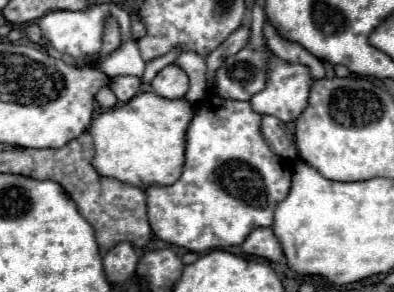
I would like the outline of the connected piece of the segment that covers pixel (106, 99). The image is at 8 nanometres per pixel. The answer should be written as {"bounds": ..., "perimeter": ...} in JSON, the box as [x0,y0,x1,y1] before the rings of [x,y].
{"bounds":[96,86,118,108],"perimeter":[[[108,86],[100,88],[98,94],[96,94],[96,102],[102,106],[102,108],[114,108],[118,104],[118,98],[112,94],[112,90]]]}

